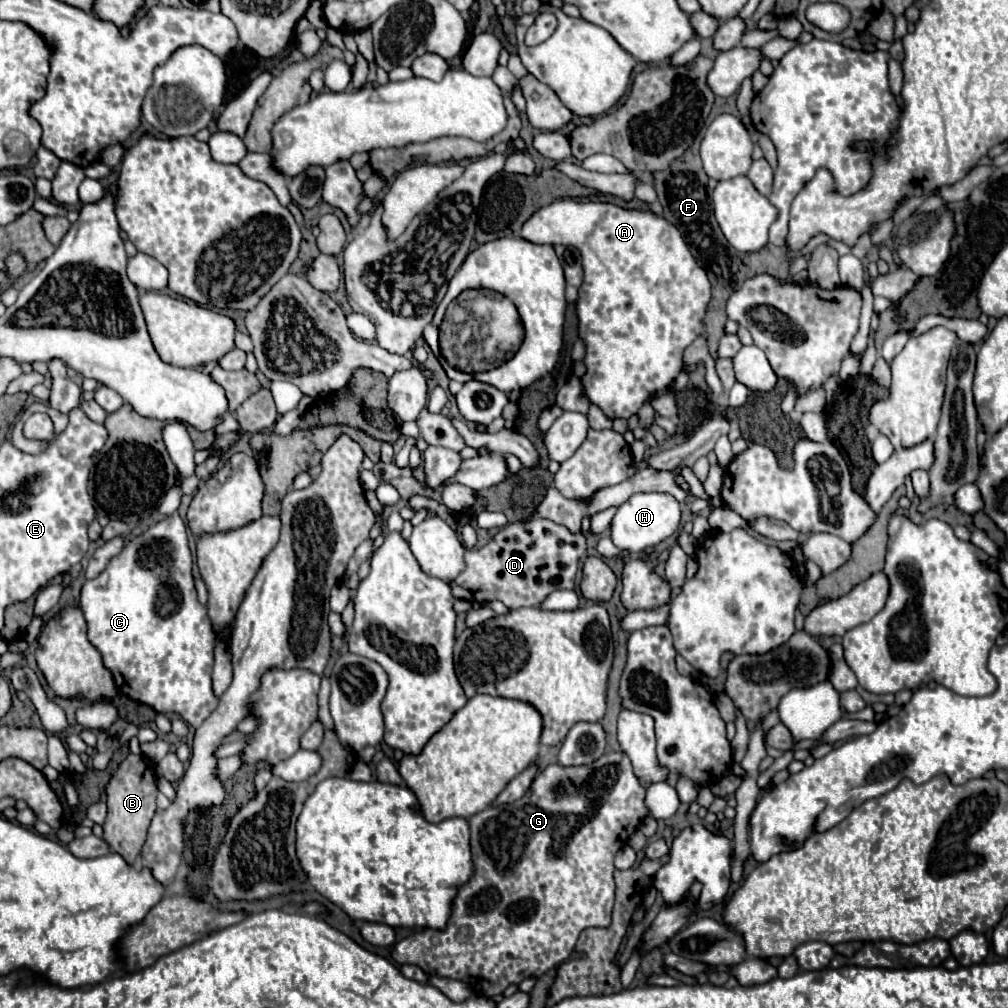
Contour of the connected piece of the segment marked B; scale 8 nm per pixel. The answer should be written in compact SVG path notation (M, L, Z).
M129 754L113 774L109 786L107 786L107 806L109 814L103 824L103 840L109 844L109 850L123 856L127 864L133 864L137 856L141 854L141 848L147 838L147 830L151 824L151 818L157 810L155 804L157 798L157 786L155 786L155 774L149 762L143 756Z

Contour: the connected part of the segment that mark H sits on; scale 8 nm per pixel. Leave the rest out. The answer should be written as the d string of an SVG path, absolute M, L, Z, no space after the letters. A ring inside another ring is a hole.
M633 494L627 502L617 508L617 514L611 522L611 538L613 544L629 550L629 552L643 552L645 548L653 548L673 536L679 528L681 520L681 506L669 494Z

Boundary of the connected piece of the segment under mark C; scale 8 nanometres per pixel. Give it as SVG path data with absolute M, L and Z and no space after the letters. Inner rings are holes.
M179 514L157 522L143 534L125 542L123 550L111 558L97 578L85 580L81 586L79 608L89 628L89 642L99 650L103 666L115 678L117 690L161 714L177 714L197 728L213 712L213 708L217 708L217 698L211 690L215 632L205 606L197 600L189 552L187 530Z

